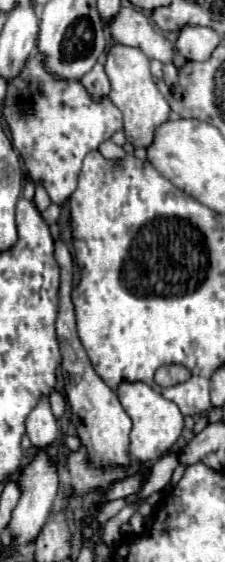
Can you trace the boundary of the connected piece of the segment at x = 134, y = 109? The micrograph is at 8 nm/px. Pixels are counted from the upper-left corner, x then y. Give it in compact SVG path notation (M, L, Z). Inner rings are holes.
M114 44L106 56L104 70L110 80L110 94L108 98L114 102L114 106L124 114L124 132L126 140L134 146L148 148L154 138L154 128L168 120L170 106L166 98L160 94L152 74L150 74L150 60L142 50L136 50L132 46L120 46Z

